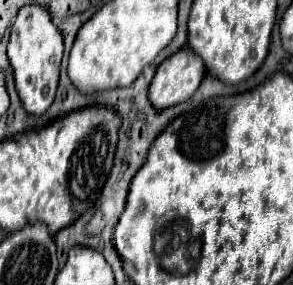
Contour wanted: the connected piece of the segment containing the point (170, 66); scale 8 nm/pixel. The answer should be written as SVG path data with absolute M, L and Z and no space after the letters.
M188 47L176 51L158 65L150 85L150 103L156 109L166 109L188 101L202 83L204 73L204 61Z

